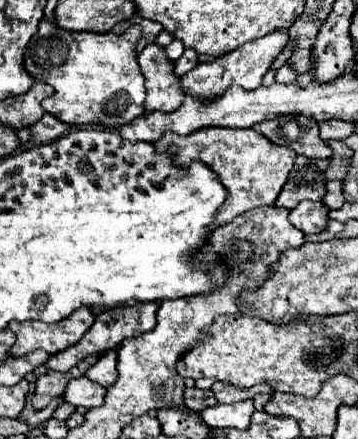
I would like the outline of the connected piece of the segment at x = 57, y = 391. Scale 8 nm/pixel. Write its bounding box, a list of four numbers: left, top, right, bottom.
[33,355,97,409]

